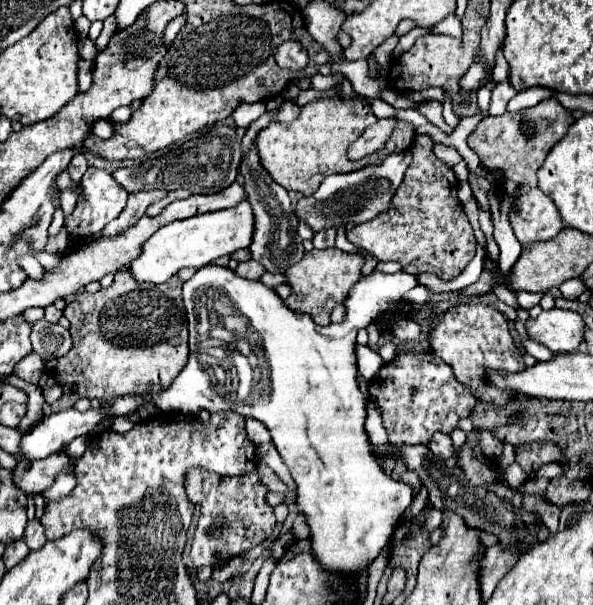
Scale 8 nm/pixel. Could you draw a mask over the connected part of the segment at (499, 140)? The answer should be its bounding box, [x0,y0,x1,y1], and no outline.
[468,99,574,247]

